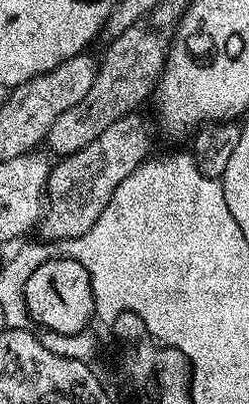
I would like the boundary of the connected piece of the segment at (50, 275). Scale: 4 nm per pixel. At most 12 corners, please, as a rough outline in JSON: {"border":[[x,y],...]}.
{"border":[[54,257],[28,276],[29,320],[72,336],[95,316],[81,261]]}

